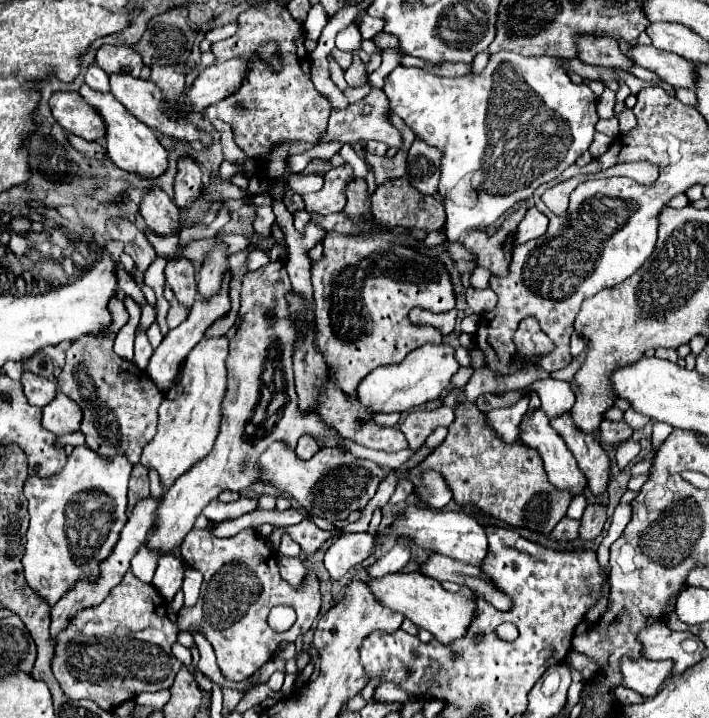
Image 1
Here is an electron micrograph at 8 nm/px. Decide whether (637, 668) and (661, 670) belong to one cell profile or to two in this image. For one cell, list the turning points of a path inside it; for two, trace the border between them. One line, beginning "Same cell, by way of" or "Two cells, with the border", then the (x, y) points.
Same cell, by way of (652, 679)

